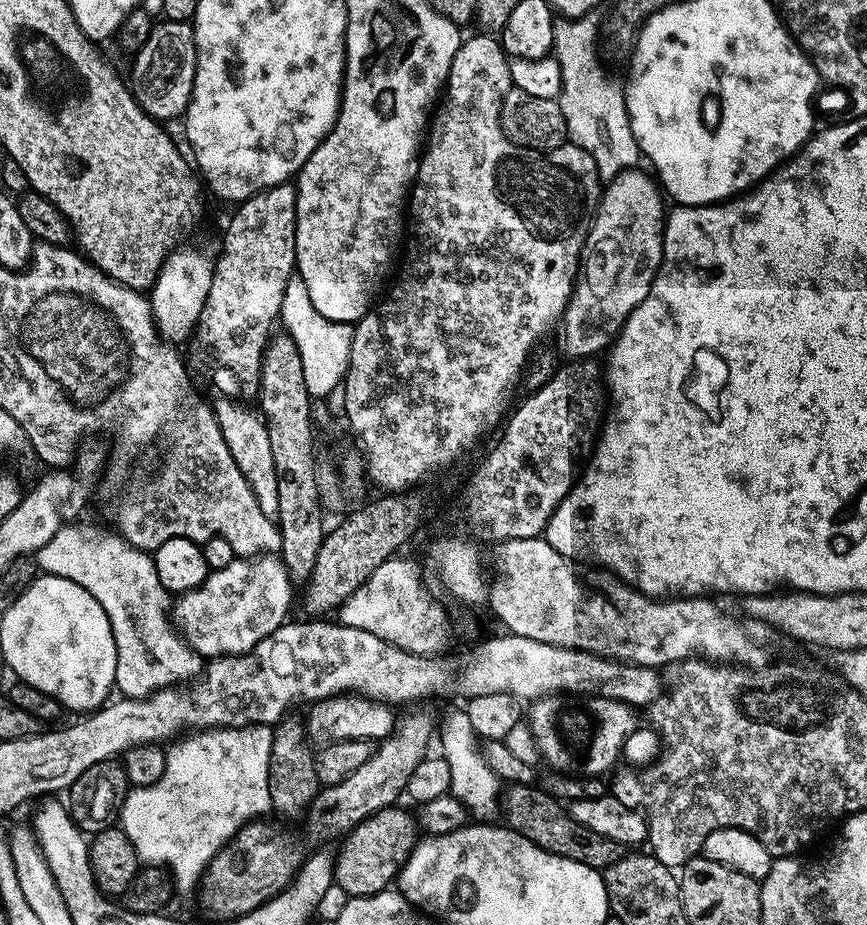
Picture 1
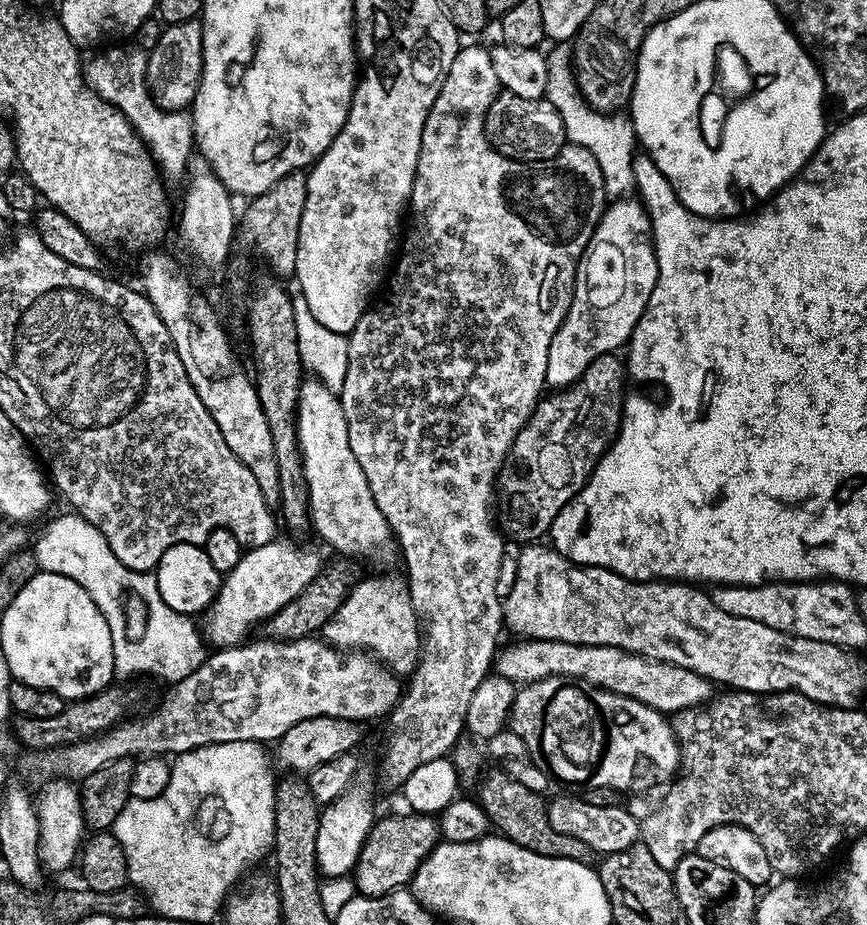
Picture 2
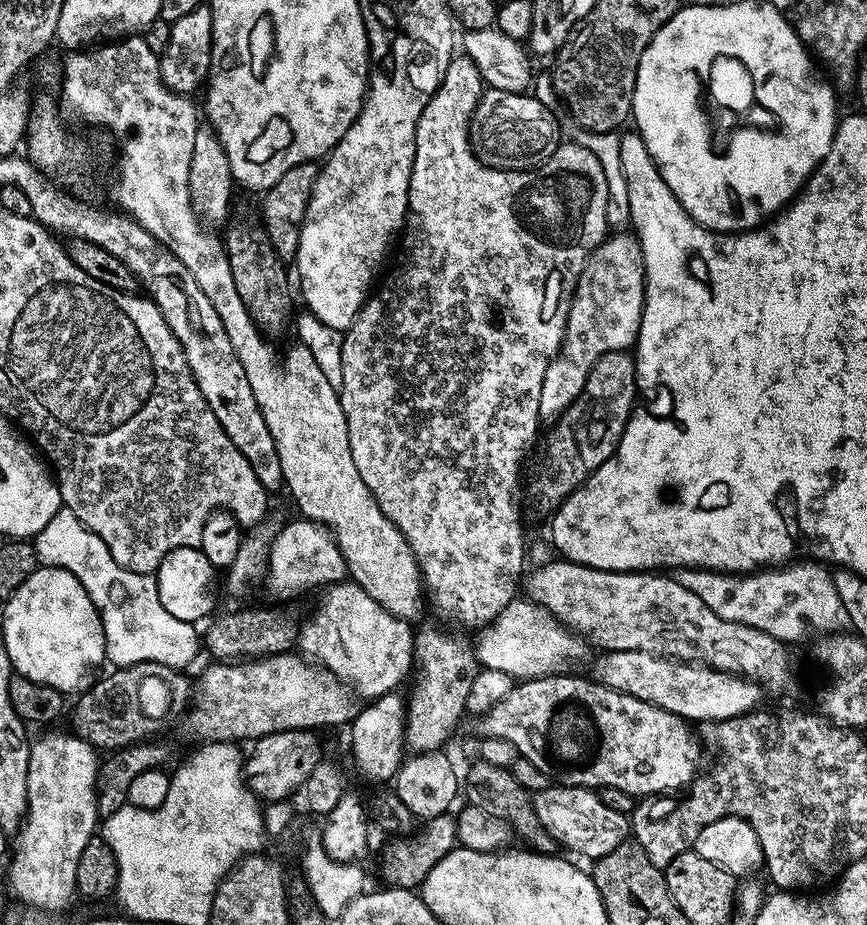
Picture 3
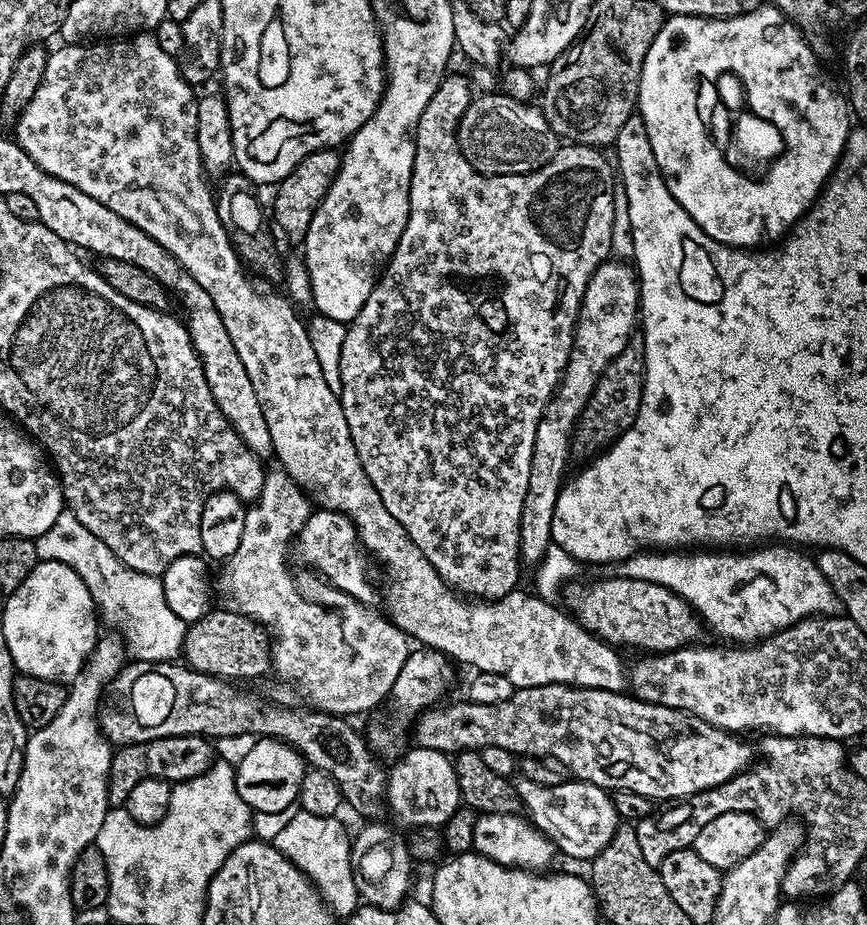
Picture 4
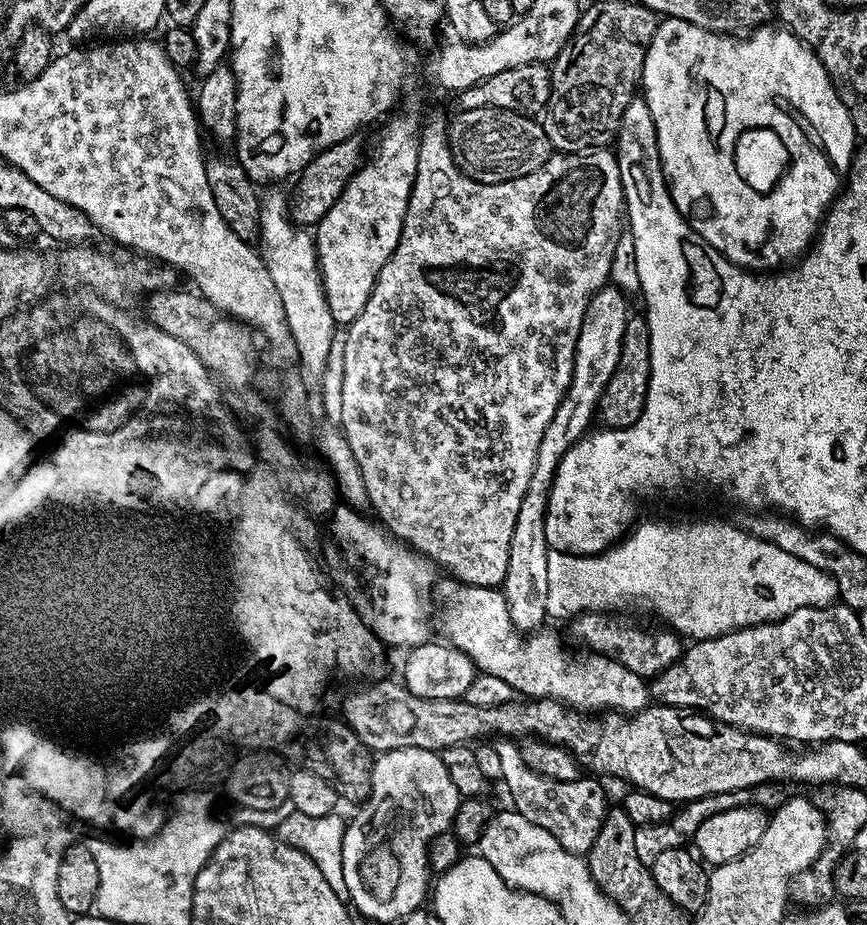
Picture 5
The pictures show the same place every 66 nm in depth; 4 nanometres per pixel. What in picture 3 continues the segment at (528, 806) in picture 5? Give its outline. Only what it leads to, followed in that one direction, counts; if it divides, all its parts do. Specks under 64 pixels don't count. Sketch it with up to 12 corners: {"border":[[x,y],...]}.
{"border":[[543,788],[538,822],[595,862],[630,836],[591,788]]}

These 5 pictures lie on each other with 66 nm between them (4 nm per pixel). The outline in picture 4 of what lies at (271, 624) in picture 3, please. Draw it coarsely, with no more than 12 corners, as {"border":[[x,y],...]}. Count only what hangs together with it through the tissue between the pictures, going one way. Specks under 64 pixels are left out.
{"border":[[209,609],[182,656],[220,679],[271,669],[271,635],[245,615]]}

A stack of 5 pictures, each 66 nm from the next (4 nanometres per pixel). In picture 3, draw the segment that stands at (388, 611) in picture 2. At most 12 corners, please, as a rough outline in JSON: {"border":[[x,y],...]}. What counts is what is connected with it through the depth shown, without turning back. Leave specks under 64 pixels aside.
{"border":[[336,582],[298,648],[365,701],[414,668],[414,628]]}

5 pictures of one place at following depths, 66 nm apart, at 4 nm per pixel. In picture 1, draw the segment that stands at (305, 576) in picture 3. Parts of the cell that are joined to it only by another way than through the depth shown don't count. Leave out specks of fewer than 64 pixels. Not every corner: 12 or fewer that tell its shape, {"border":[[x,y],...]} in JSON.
{"border":[[276,554],[237,558],[179,593],[170,619],[200,656],[241,656],[285,623]]}

